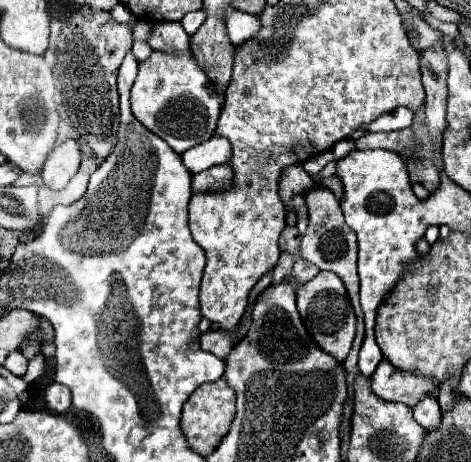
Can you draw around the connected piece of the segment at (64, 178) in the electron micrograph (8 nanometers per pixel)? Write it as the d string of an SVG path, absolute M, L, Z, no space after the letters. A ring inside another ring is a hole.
M67 140L49 154L41 178L49 188L59 190L67 186L67 182L77 174L79 166L81 166L81 148L75 140Z

